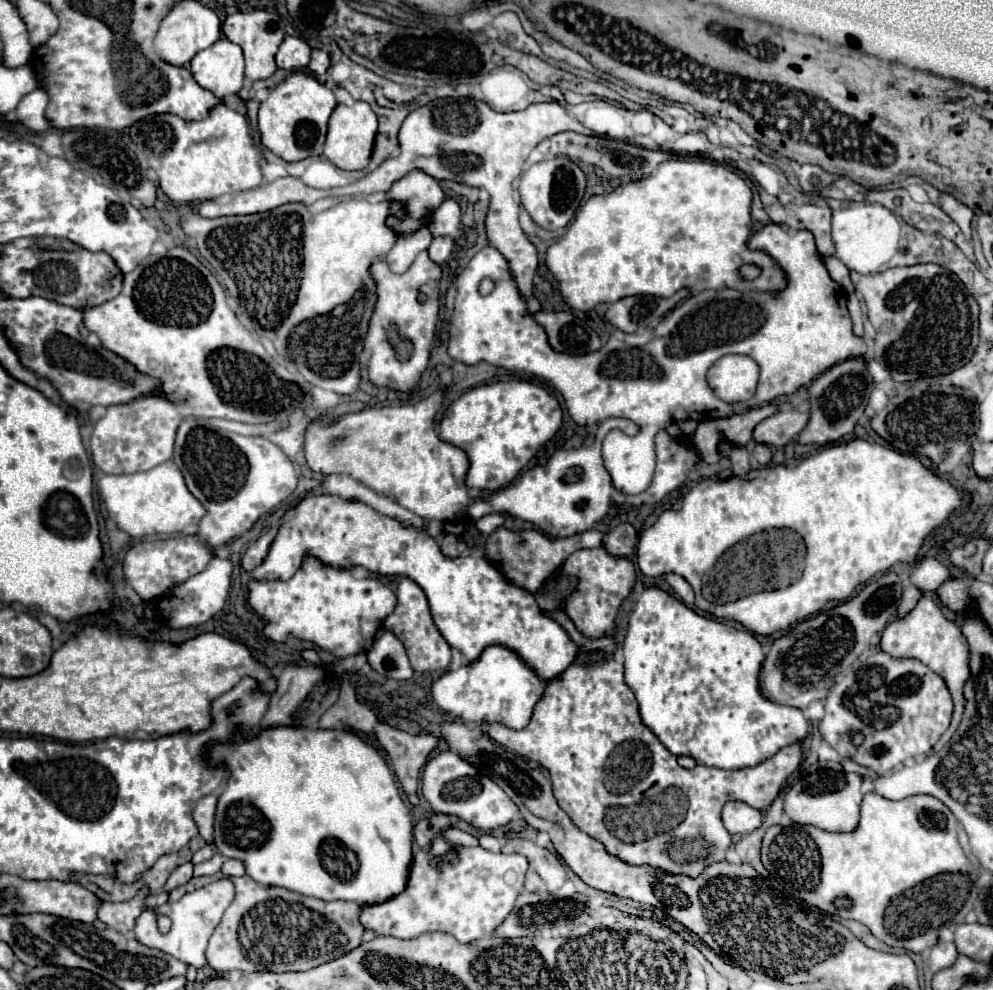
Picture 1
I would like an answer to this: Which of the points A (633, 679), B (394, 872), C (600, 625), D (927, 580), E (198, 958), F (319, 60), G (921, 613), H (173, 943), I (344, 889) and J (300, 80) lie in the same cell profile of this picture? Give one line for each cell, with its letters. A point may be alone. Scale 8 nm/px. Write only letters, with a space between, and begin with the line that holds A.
A
B I
C
D
E H
F
G
J

